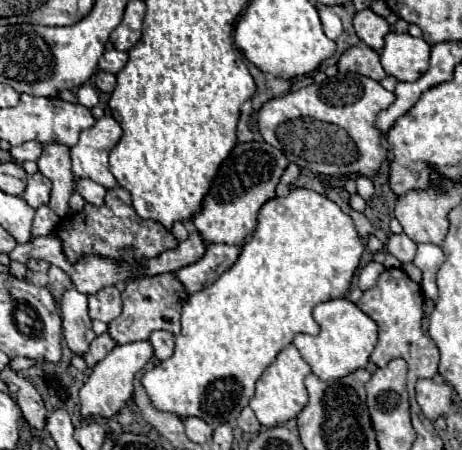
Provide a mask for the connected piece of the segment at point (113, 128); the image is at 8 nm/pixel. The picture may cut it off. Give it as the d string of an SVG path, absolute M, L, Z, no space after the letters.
M102 116L96 124L80 134L76 146L72 146L72 172L78 178L90 178L106 188L116 186L116 178L110 172L108 154L122 138L122 128L112 116Z

